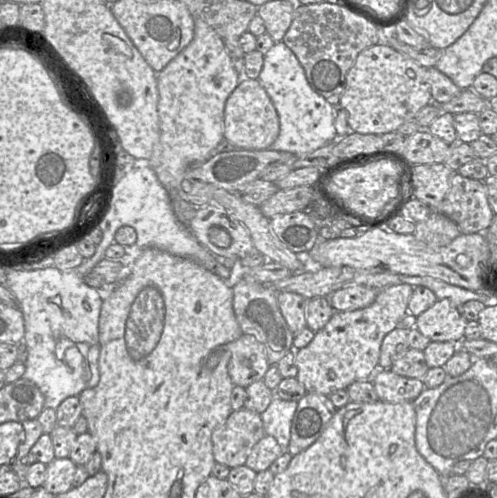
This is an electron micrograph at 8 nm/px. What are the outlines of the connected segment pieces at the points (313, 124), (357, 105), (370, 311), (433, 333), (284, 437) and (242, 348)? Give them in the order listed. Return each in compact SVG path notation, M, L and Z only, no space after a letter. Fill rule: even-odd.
M283 41L276 42L264 55L257 80L267 92L279 117L279 135L269 150L303 156L338 139L333 105L312 89L296 55Z
M387 41L373 45L357 56L346 76L340 105L347 112L350 132L384 135L397 132L409 120L432 103L429 70L405 56Z
M409 284L392 285L378 290L375 301L366 308L334 312L306 347L294 350L298 369L296 378L306 393L328 396L339 389L346 389L355 381L371 379L379 369L382 341L408 313L412 293L413 287Z
M437 299L433 306L416 318L415 327L430 341L460 343L467 324L463 304Z
M274 396L268 408L261 414L264 432L273 436L285 450L289 445L291 423L297 406L297 401Z
M242 334L237 340L215 351L229 351L228 372L236 386L246 388L263 380L270 367L264 345L249 334Z

